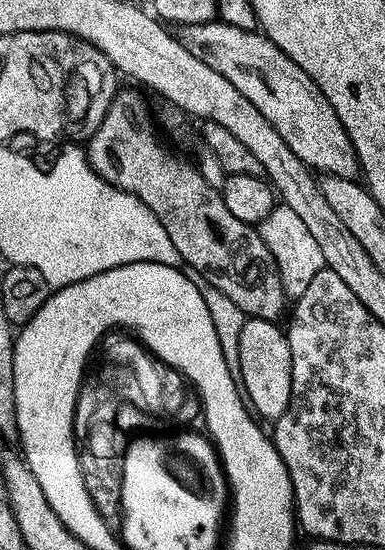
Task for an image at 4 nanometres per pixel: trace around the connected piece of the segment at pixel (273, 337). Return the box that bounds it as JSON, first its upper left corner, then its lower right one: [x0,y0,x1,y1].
[236,318,292,420]

